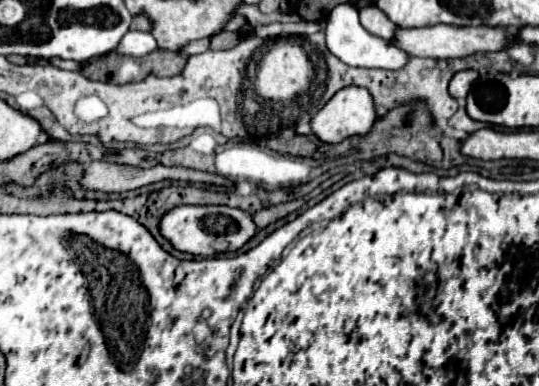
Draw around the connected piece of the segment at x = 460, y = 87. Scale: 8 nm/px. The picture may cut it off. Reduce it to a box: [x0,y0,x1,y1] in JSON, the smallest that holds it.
[449,69,477,99]

